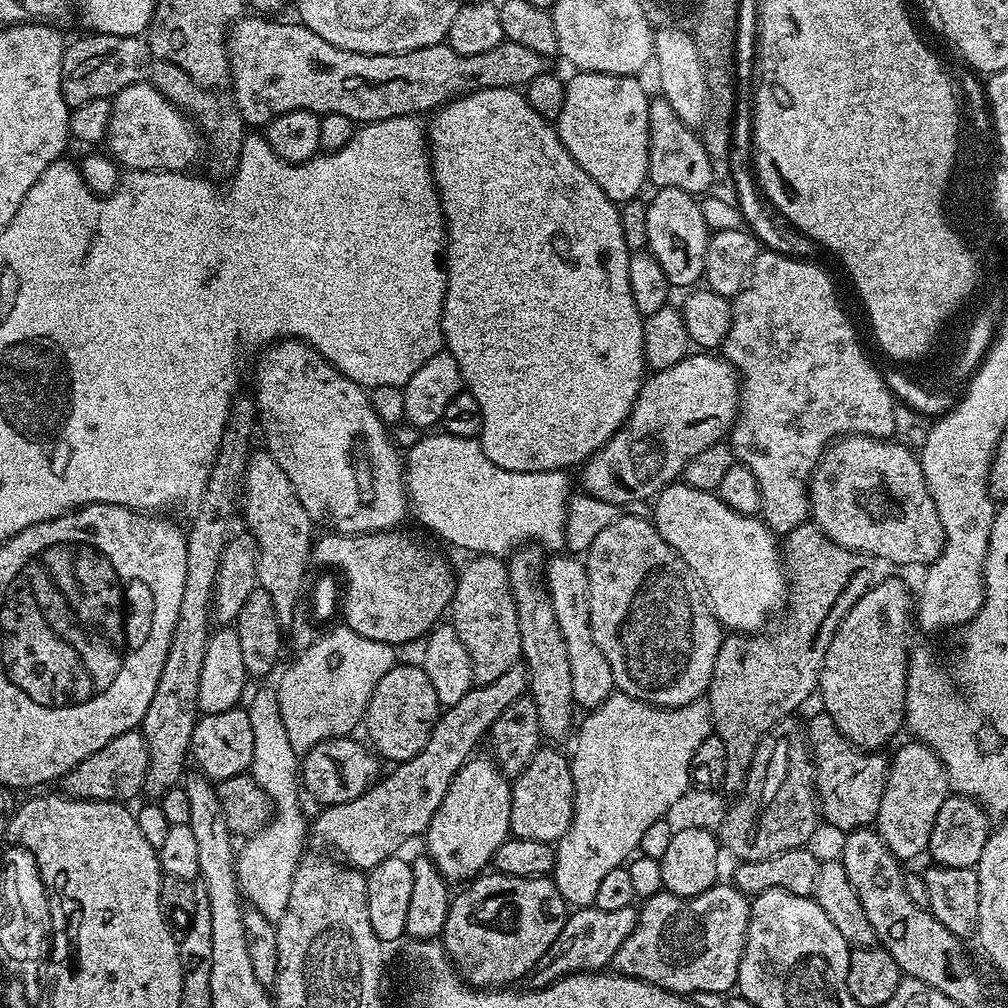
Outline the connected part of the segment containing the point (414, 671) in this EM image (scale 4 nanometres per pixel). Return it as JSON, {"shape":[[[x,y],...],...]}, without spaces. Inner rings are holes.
{"shape":[[[397,663],[386,674],[386,678],[382,678],[378,686],[374,686],[374,694],[368,703],[366,725],[368,724],[368,736],[372,739],[371,747],[385,761],[412,760],[418,750],[426,746],[426,738],[430,738],[441,711],[438,694],[434,694],[434,686],[430,686],[430,678],[426,678],[423,667],[419,663]]]}

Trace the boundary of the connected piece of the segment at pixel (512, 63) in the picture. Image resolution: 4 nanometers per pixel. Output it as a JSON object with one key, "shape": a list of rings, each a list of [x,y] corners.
{"shape":[[[245,15],[228,29],[228,61],[232,71],[232,89],[236,95],[236,107],[240,109],[240,117],[248,126],[266,126],[274,118],[294,110],[317,114],[346,114],[346,118],[361,125],[371,124],[374,120],[421,114],[420,112],[428,114],[457,96],[468,96],[472,92],[479,92],[481,88],[523,89],[531,80],[538,78],[538,74],[549,71],[550,68],[549,57],[506,39],[494,46],[494,50],[486,50],[486,54],[473,56],[458,54],[458,50],[454,50],[446,42],[409,52],[362,54],[342,50],[326,42],[326,38],[318,38],[314,30],[299,22],[279,24],[278,21],[267,20],[264,16],[267,15]]]}

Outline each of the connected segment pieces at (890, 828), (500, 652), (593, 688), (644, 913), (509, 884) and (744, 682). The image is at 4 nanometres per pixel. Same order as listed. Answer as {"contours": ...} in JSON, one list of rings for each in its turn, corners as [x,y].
{"contours":[[[[911,742],[904,744],[896,753],[891,753],[888,762],[888,777],[882,790],[882,806],[874,827],[880,833],[882,842],[896,855],[897,860],[907,862],[915,856],[924,856],[930,842],[930,830],[934,830],[934,818],[948,795],[948,775],[944,764],[925,744]]],[[[476,554],[464,569],[459,569],[456,589],[450,605],[450,623],[458,630],[466,654],[470,654],[472,678],[477,685],[501,678],[520,659],[518,614],[512,587],[508,584],[508,566],[501,557]]],[[[556,554],[556,556],[547,561],[546,564],[546,583],[548,585],[548,597],[550,602],[554,606],[554,618],[558,618],[558,630],[562,630],[562,638],[566,638],[566,650],[570,654],[570,678],[572,679],[572,698],[577,705],[580,704],[584,707],[584,710],[591,710],[597,708],[607,696],[612,695],[614,691],[614,685],[612,682],[612,671],[610,670],[610,662],[606,662],[606,654],[602,654],[602,650],[598,650],[598,642],[594,642],[594,634],[592,633],[592,627],[590,626],[590,578],[588,577],[588,569],[583,559],[575,560],[572,556],[560,556],[564,554]]],[[[718,882],[713,888],[697,896],[675,896],[673,892],[662,890],[639,905],[636,929],[622,942],[622,946],[618,946],[611,967],[621,976],[629,976],[677,994],[691,994],[702,990],[731,993],[736,988],[751,909],[749,897],[738,891],[731,882]]],[[[492,870],[471,881],[460,893],[451,897],[442,943],[448,951],[453,969],[465,985],[489,989],[512,986],[531,973],[543,961],[546,950],[558,938],[570,915],[570,905],[564,901],[555,880],[548,876],[507,876]]],[[[811,522],[799,524],[782,540],[782,563],[788,578],[788,598],[783,613],[784,625],[773,636],[769,634],[728,634],[721,639],[718,658],[714,662],[714,674],[708,683],[706,699],[712,715],[712,731],[722,738],[726,746],[726,774],[723,791],[739,794],[744,788],[752,759],[760,739],[779,720],[787,720],[795,708],[800,708],[820,687],[820,667],[826,658],[826,650],[838,630],[838,626],[850,614],[854,602],[862,598],[874,583],[873,557],[865,552],[855,552],[846,546],[838,546],[821,528]]]]}

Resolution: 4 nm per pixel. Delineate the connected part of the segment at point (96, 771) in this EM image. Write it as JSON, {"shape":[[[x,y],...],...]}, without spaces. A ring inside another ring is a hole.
{"shape":[[[133,730],[118,734],[102,750],[94,750],[90,758],[78,762],[62,778],[63,791],[78,800],[115,800],[132,802],[136,795],[141,795],[148,769],[148,739],[143,731]]]}

